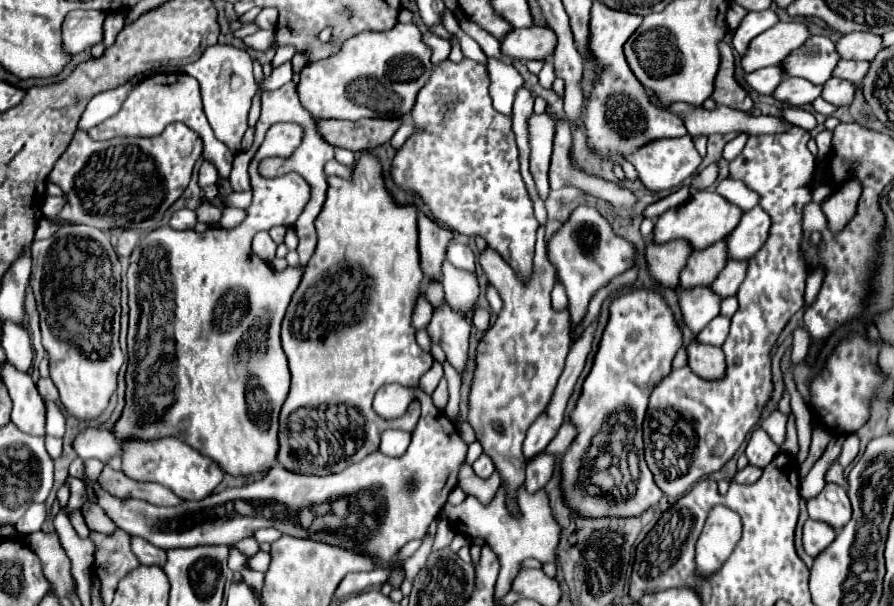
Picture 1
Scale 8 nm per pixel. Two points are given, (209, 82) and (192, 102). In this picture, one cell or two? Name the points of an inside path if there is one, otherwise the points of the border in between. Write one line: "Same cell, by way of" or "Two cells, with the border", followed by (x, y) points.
Two cells, with the border (181, 71), (198, 80), (199, 91), (202, 93), (203, 111), (206, 113), (208, 122), (212, 130), (214, 130), (216, 138), (226, 144), (234, 155)

